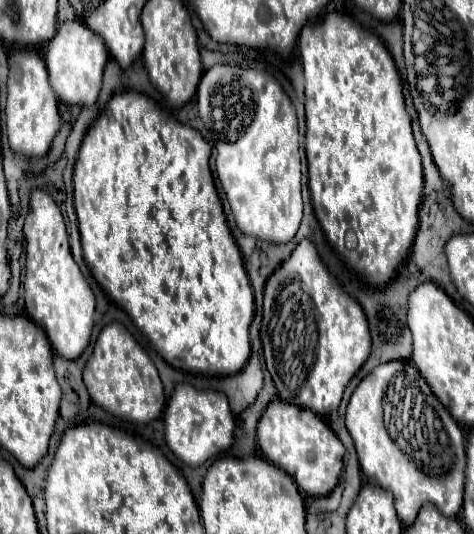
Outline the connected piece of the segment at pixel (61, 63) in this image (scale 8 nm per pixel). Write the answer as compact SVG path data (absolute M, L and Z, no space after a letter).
M66 21L58 27L54 39L50 41L44 61L50 75L50 85L62 103L82 107L92 107L96 103L102 83L102 71L108 61L108 51L100 35L94 35L80 21Z

